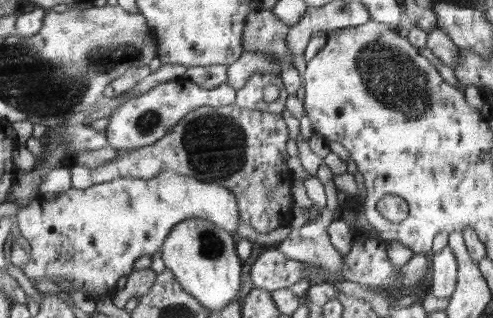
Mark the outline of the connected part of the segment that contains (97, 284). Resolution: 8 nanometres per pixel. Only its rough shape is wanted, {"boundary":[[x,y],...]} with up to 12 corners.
{"boundary":[[176,172],[36,199],[23,273],[112,295],[179,224],[236,195]]}

